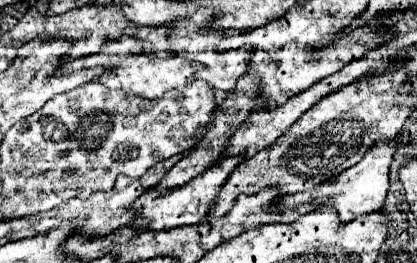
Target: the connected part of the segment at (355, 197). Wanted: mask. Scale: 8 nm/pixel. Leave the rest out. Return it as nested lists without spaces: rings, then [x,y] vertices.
[[[397,139],[377,141],[377,145],[373,145],[373,149],[369,149],[369,153],[365,153],[365,157],[357,165],[353,165],[353,169],[345,169],[345,173],[341,173],[335,183],[321,183],[305,193],[287,195],[281,199],[279,205],[281,207],[295,207],[295,205],[323,199],[325,205],[335,205],[341,221],[353,221],[359,215],[379,211],[383,207],[387,191],[389,191],[389,167],[391,167],[391,159],[393,159],[393,153],[397,151],[398,144]]]

